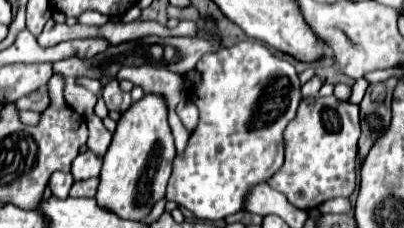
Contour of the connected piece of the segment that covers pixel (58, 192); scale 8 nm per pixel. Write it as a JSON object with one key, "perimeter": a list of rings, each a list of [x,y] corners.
{"perimeter":[[[58,171],[58,173],[54,173],[52,177],[50,177],[50,189],[52,189],[52,193],[58,197],[58,199],[66,199],[68,197],[68,191],[70,191],[70,187],[72,187],[72,183],[74,183],[74,179],[72,179],[72,175],[70,173],[62,173],[62,171]]]}

